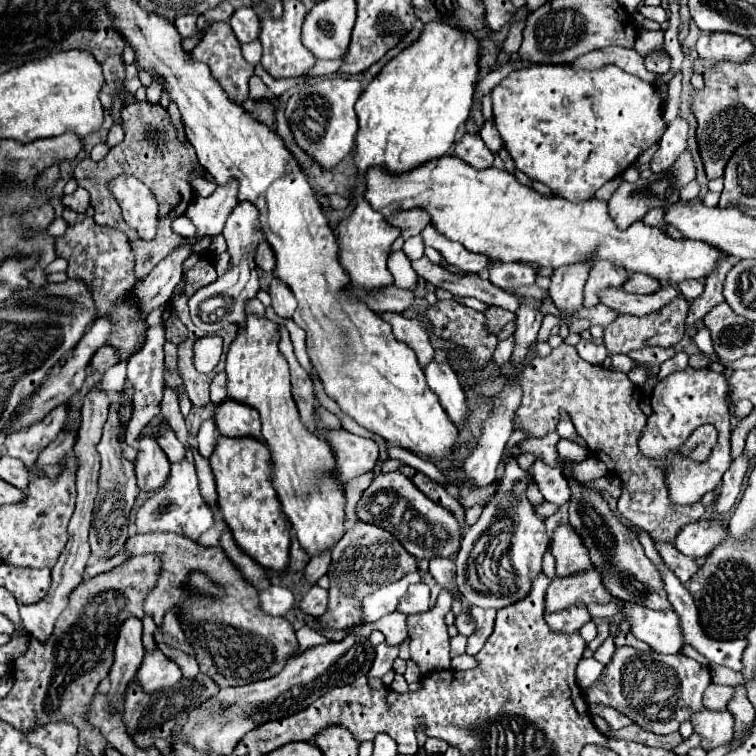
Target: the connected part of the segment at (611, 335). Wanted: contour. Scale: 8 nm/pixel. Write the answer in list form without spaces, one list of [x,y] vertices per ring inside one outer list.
[[[676,298],[672,300],[672,304],[664,306],[662,310],[650,312],[642,318],[618,316],[612,324],[604,328],[604,344],[606,344],[608,354],[628,354],[630,350],[638,350],[646,346],[664,346],[664,348],[676,346],[676,342],[680,342],[684,336],[684,320],[686,320],[688,306],[690,306],[688,300]]]

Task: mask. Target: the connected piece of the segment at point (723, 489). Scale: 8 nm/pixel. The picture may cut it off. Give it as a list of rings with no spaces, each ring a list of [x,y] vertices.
[[[740,456],[732,462],[728,472],[722,476],[722,484],[720,484],[716,500],[714,500],[716,516],[722,516],[722,514],[730,512],[732,506],[736,504],[736,498],[738,498],[740,486],[742,486],[742,478],[746,474],[746,466],[748,466],[746,456]]]

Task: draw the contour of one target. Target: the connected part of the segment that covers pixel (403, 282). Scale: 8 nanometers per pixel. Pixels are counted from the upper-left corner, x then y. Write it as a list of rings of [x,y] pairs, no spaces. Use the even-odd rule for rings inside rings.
[[[404,250],[390,252],[390,256],[388,256],[388,270],[390,270],[392,278],[394,278],[394,286],[412,290],[416,286],[416,282],[418,282],[418,274],[412,270],[410,260],[404,254]]]

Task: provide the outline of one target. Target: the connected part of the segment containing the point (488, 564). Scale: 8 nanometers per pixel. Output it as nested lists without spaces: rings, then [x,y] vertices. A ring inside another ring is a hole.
[[[512,460],[506,466],[504,478],[496,496],[484,508],[480,520],[464,532],[462,548],[456,556],[456,582],[464,600],[480,608],[506,608],[516,600],[528,596],[532,580],[542,572],[542,558],[548,550],[550,538],[544,522],[534,514],[526,498],[526,472]]]

